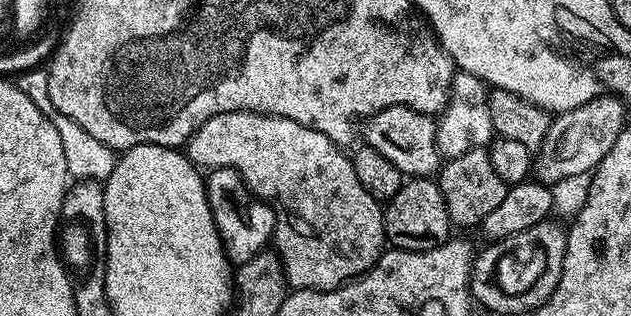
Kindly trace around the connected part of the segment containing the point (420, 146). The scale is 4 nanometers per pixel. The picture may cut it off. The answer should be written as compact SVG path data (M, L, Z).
M389 107L365 120L362 135L365 146L384 153L404 177L434 177L439 174L444 160L438 151L437 122L431 116L410 107Z

